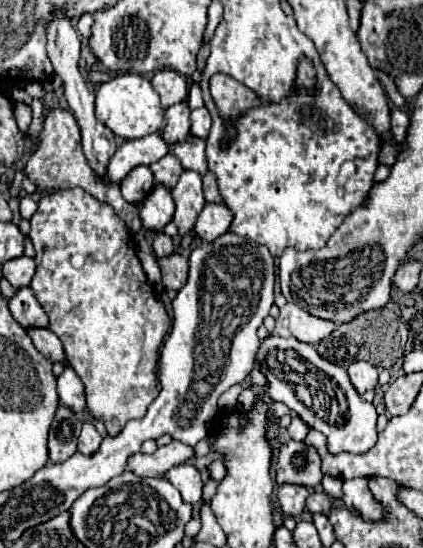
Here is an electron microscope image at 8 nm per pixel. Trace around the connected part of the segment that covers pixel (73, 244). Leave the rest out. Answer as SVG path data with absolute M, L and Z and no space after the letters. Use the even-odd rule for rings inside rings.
M81 188L57 190L39 200L39 208L29 222L29 238L37 250L37 272L33 276L31 290L47 312L49 330L59 336L69 366L85 384L87 410L95 420L105 424L107 436L115 438L129 420L145 416L149 404L159 394L159 348L171 330L169 316L147 282L135 254L133 236L127 232L125 222L119 220L109 204L99 202ZM73 256L85 256L83 264L73 266Z

